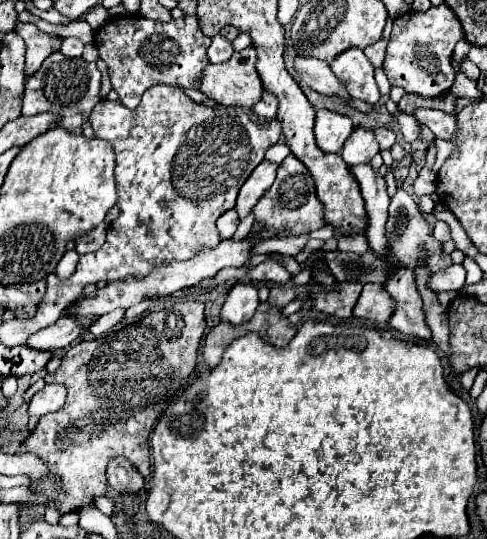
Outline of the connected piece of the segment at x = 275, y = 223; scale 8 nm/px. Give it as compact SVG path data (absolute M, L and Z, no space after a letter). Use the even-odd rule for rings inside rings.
M288 155L278 169L278 177L274 185L264 193L264 197L256 203L252 209L256 215L256 221L264 221L264 225L272 225L276 229L292 229L288 237L300 237L304 233L312 233L324 225L324 207L320 205L314 189L312 175L304 167L302 161L298 161L294 155Z

